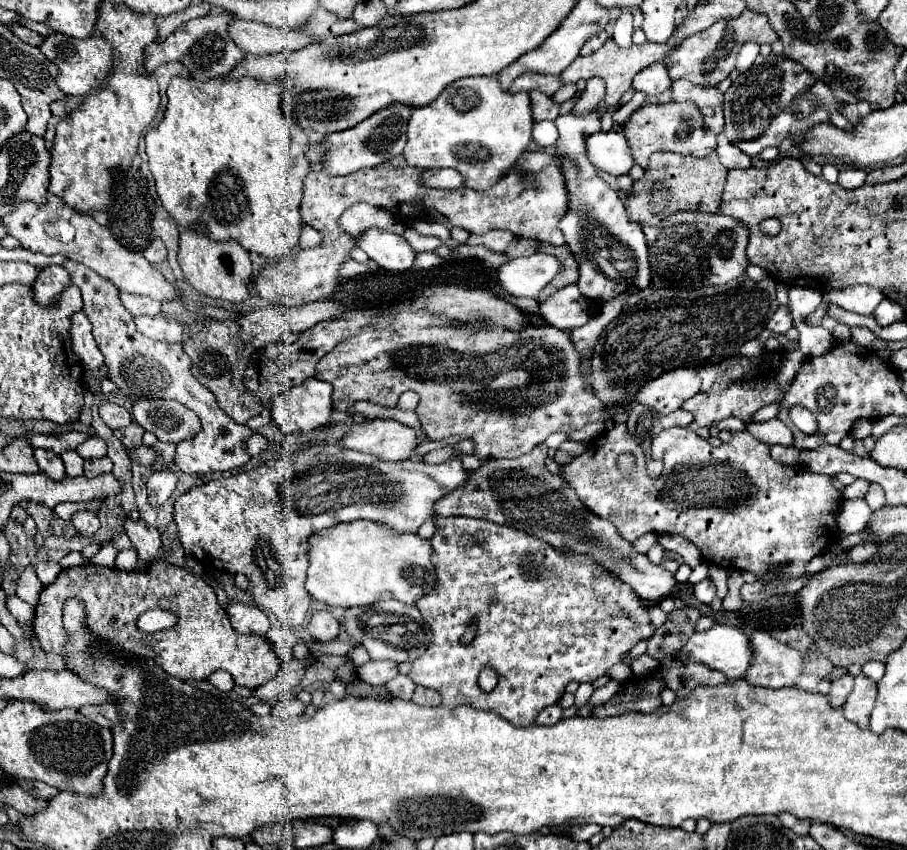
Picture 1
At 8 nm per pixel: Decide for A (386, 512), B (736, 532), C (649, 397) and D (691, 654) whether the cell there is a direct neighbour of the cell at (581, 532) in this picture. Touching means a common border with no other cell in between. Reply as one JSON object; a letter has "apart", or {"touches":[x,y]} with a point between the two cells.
{"A":{"touches":[450,492]},"B":{"touches":[592,512]},"C":"apart","D":"apart"}

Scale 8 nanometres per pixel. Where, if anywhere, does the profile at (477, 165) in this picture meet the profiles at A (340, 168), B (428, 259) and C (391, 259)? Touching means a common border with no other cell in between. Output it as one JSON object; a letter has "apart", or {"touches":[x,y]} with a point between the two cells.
{"A":{"touches":[407,129]},"B":"apart","C":"apart"}

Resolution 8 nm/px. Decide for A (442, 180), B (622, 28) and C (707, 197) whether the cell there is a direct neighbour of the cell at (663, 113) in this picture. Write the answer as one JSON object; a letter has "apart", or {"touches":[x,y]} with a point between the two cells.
{"A":"apart","B":"apart","C":{"touches":[677,153]}}

